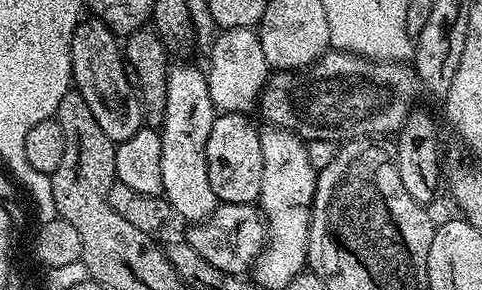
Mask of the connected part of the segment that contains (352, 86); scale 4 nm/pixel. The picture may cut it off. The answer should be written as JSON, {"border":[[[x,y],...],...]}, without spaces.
{"border":[[[331,48],[309,69],[271,73],[262,87],[260,111],[270,126],[292,132],[307,143],[324,140],[345,144],[351,140],[374,140],[382,136],[378,134],[397,135],[402,125],[410,119],[418,94],[420,83],[413,65],[404,62],[373,62],[371,58],[359,58],[347,50]]]}

